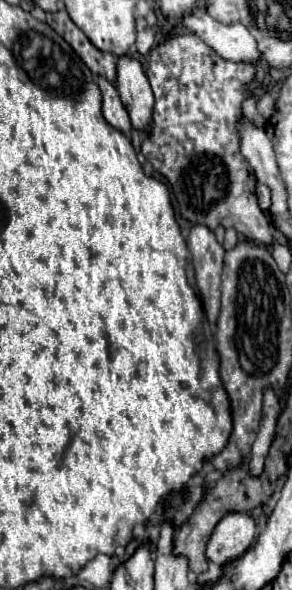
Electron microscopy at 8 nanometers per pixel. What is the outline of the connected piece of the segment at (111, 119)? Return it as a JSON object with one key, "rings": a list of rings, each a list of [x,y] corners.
{"rings":[[[97,78],[97,86],[103,94],[103,118],[107,120],[107,124],[111,124],[115,130],[123,132],[125,136],[131,134],[131,120],[129,120],[125,106],[119,100],[115,86],[111,86],[111,82],[107,82],[105,78]]]}

